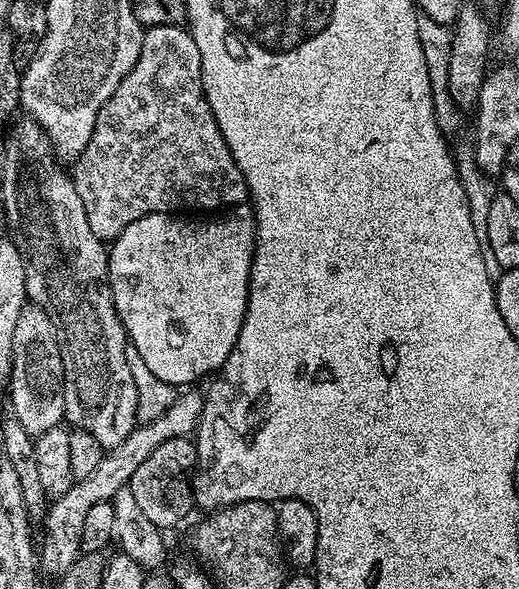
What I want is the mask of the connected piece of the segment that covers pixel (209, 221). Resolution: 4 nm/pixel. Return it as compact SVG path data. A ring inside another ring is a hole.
M162 213L160 215L144 215L139 221L135 221L131 225L127 225L127 229L123 229L123 233L115 240L112 240L111 246L108 248L109 253L109 288L113 294L113 304L117 310L117 315L121 318L121 324L125 326L125 334L127 336L128 342L132 344L136 349L138 349L139 354L146 361L147 367L151 369L151 373L155 377L159 377L163 382L167 382L172 385L180 385L179 383L185 383L181 385L193 385L200 375L205 375L208 371L216 372L220 369L223 364L225 364L225 358L231 353L231 349L235 345L237 340L237 334L241 328L241 322L245 320L245 310L249 304L249 274L251 273L251 265L253 264L253 229L248 218L236 219L233 213L226 214L229 215L226 219L213 219L217 217L197 217L201 219L181 219L185 217L178 217L173 213Z

